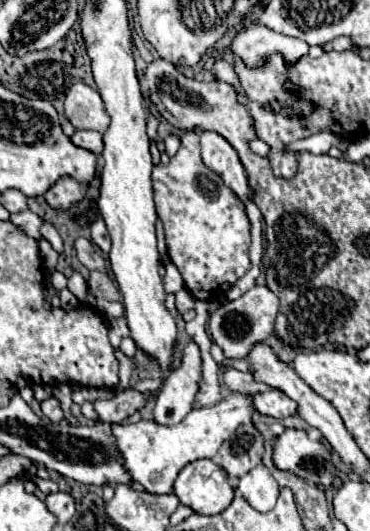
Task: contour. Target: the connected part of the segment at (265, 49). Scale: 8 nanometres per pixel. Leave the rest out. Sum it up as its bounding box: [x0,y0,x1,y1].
[231,23,309,69]

